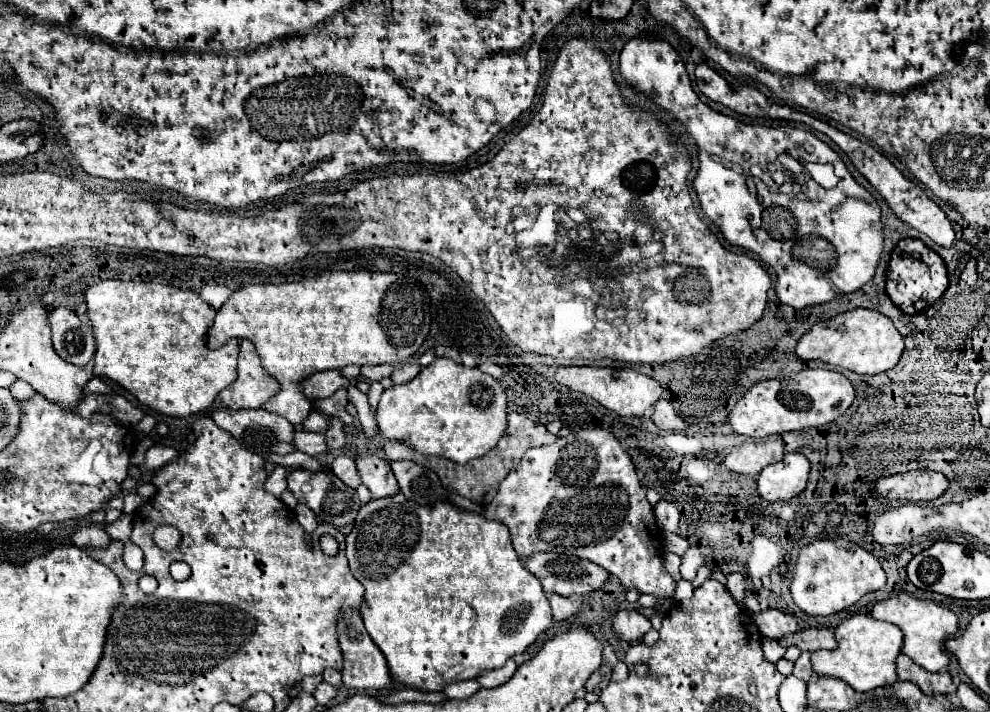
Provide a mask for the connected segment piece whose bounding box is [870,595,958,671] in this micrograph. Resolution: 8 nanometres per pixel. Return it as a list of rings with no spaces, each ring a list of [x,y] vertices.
[[[898,595],[898,597],[886,599],[886,601],[878,601],[872,607],[870,615],[874,619],[894,623],[902,629],[902,633],[904,633],[902,653],[908,655],[920,667],[924,667],[926,671],[942,671],[948,667],[950,657],[944,649],[944,641],[958,631],[958,617],[950,609],[936,605],[932,601],[910,597],[910,595]]]

